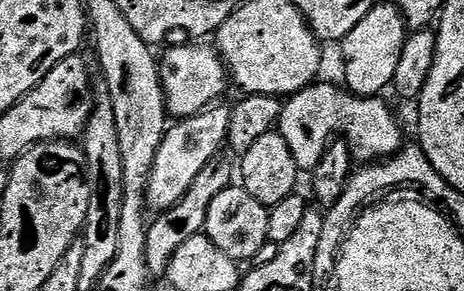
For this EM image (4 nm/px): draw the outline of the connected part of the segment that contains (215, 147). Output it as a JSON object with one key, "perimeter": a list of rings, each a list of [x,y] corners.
{"perimeter":[[[213,105],[206,111],[199,111],[197,115],[191,115],[188,119],[173,122],[164,133],[164,140],[158,149],[158,157],[152,166],[150,181],[146,192],[146,199],[157,208],[157,212],[163,213],[173,207],[194,185],[194,177],[210,165],[210,161],[225,150],[228,142],[228,130],[230,129],[230,115],[232,107],[220,107]]]}

